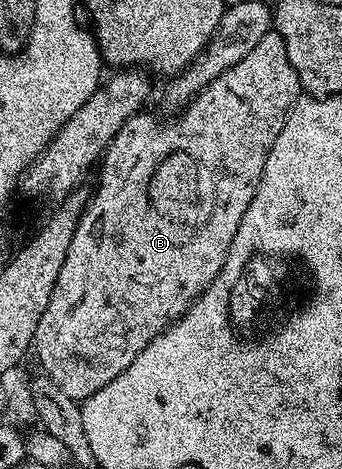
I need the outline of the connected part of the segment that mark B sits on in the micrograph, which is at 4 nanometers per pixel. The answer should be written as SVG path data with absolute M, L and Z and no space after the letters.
M272 29L237 61L235 67L230 67L217 81L213 81L202 95L195 96L186 107L182 108L180 117L176 123L159 123L155 115L140 113L129 117L125 125L113 137L113 141L107 146L103 153L101 162L98 164L99 184L95 187L95 192L90 192L87 208L81 213L77 221L77 229L73 233L73 242L69 244L69 253L65 257L65 265L61 265L61 273L57 277L57 285L53 285L53 293L49 297L49 305L45 313L41 313L41 321L37 325L35 334L34 350L39 350L39 363L42 370L57 385L61 385L61 390L69 393L69 397L77 400L85 400L97 389L101 389L109 381L113 381L118 375L125 370L153 341L162 331L166 331L172 323L177 322L183 314L194 305L195 300L200 299L209 289L209 285L219 276L221 269L227 260L227 254L231 248L233 237L237 237L237 225L241 225L241 217L245 217L245 209L253 201L253 197L259 188L259 182L265 169L265 161L269 157L269 149L273 149L273 141L277 141L277 133L285 125L287 115L291 112L292 107L299 102L301 98L301 88L299 78L289 65L289 57L285 51L285 41L279 36L278 31Z

